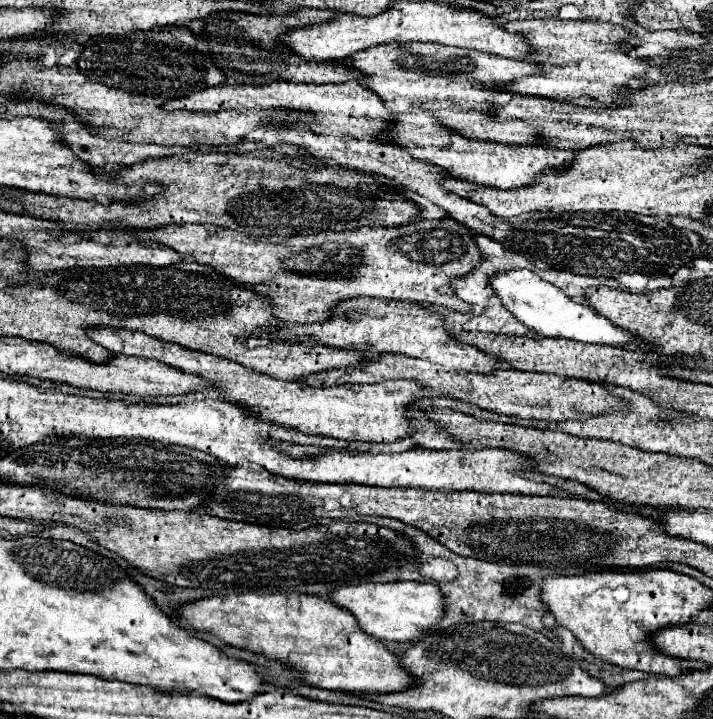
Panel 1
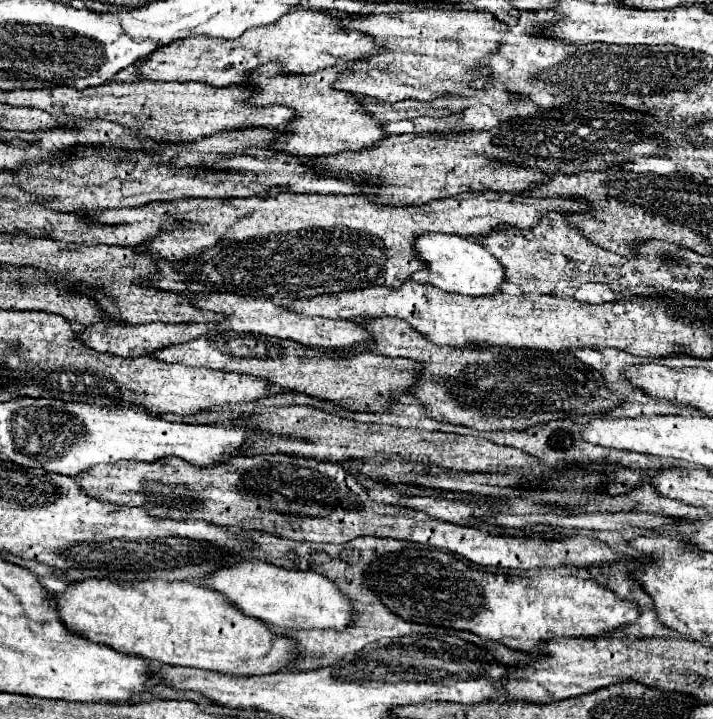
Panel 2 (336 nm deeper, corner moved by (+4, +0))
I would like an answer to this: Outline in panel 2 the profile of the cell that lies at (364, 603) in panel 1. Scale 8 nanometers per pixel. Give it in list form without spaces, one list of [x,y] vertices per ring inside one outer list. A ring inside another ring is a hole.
[[[247,560],[237,566],[221,568],[219,572],[213,572],[213,576],[209,576],[205,586],[223,592],[229,602],[241,608],[247,616],[255,616],[277,628],[345,630],[355,618],[351,600],[327,576],[321,576],[317,572],[285,570],[261,560]]]

